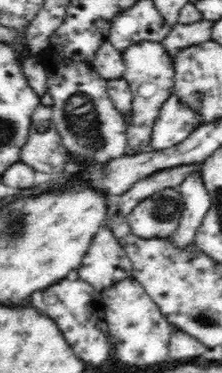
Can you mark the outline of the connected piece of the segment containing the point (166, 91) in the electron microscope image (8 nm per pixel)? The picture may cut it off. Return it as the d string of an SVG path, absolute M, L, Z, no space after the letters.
M141 41L131 44L122 53L125 63L124 79L127 80L133 96L132 114L126 129L127 145L125 154L132 156L150 151L150 139L155 120L167 99L173 95L174 59L162 47L161 42Z

